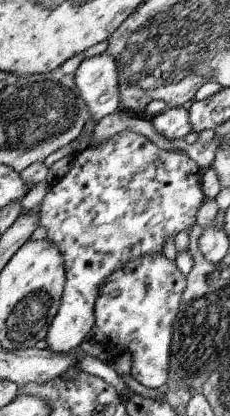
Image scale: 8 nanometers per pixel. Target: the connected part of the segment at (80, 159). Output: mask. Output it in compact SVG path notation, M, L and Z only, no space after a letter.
M124 130L108 138L108 140L101 142L98 146L89 146L84 151L80 151L74 155L72 168L54 186L49 187L46 197L39 207L40 214L38 214L38 226L46 229L48 232L47 239L62 252L62 260L66 272L66 283L62 292L60 307L45 337L46 344L48 344L47 349L52 350L52 352L58 352L58 354L64 354L64 352L70 352L70 350L78 350L81 342L88 338L88 334L90 334L94 327L94 304L96 304L96 298L100 294L102 284L110 278L110 274L117 273L118 268L122 270L122 266L126 266L128 262L134 262L134 260L138 260L138 258L142 258L146 254L163 254L165 242L174 241L174 238L181 231L194 226L196 214L205 201L205 195L202 191L202 175L203 170L201 170L194 160L189 158L186 152L182 152L182 150L176 152L164 150L153 142L150 142L146 136L128 130Z

